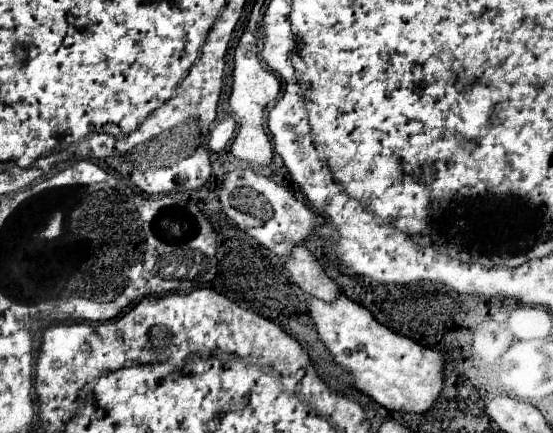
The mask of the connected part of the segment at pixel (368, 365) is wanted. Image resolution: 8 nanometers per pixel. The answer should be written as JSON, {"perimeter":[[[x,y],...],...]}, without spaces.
{"perimeter":[[[339,295],[335,303],[325,303],[311,297],[309,311],[321,341],[335,357],[335,363],[351,371],[357,389],[371,395],[389,411],[421,415],[435,409],[445,381],[447,361],[443,353],[389,331],[385,325],[375,321],[369,309],[357,305],[345,295]]]}

